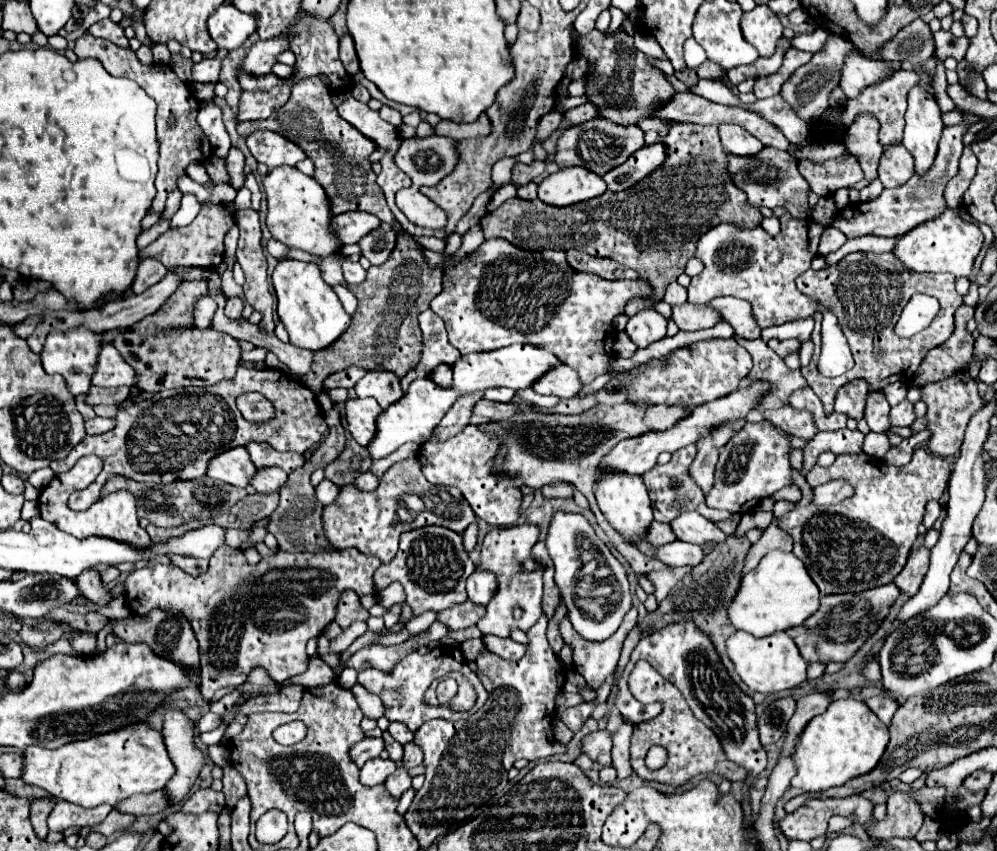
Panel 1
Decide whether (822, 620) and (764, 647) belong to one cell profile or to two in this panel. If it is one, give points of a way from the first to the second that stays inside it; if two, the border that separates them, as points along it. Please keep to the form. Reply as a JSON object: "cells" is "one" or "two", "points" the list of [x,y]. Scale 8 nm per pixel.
{"cells":"two","points":[[786,631],[786,634],[788,634],[788,636],[797,644],[798,650],[800,651],[800,654],[804,657],[804,660],[807,660],[809,663]]}

